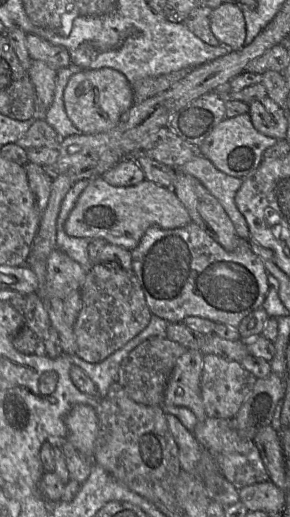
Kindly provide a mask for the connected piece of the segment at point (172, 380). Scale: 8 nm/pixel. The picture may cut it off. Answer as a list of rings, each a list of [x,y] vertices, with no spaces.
[[[187,350],[183,353],[174,366],[173,372],[167,383],[162,404],[165,406],[186,407],[190,409],[197,421],[203,421],[206,415],[200,389],[203,355],[196,350]]]

